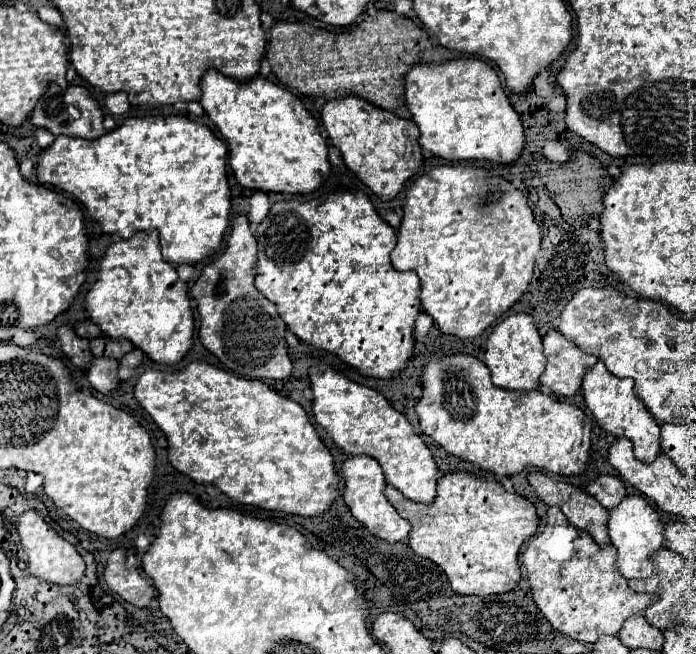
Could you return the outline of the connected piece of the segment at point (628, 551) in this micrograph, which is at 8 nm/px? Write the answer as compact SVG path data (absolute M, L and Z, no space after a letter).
M627 495L619 507L609 511L609 537L617 547L617 565L627 579L649 579L655 575L655 563L651 555L663 549L663 523L659 513L639 495Z

